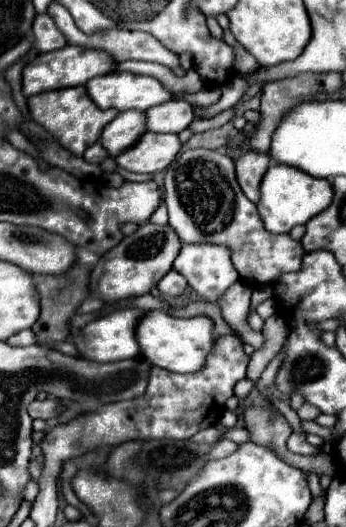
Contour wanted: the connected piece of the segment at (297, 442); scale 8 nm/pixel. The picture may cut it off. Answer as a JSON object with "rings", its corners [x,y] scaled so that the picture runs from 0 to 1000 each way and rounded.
{"rings":[[[841,824],[835,835],[829,835],[829,850],[841,858],[858,858],[858,861],[916,861],[916,858],[928,858],[928,850],[887,843],[882,824]]]}

